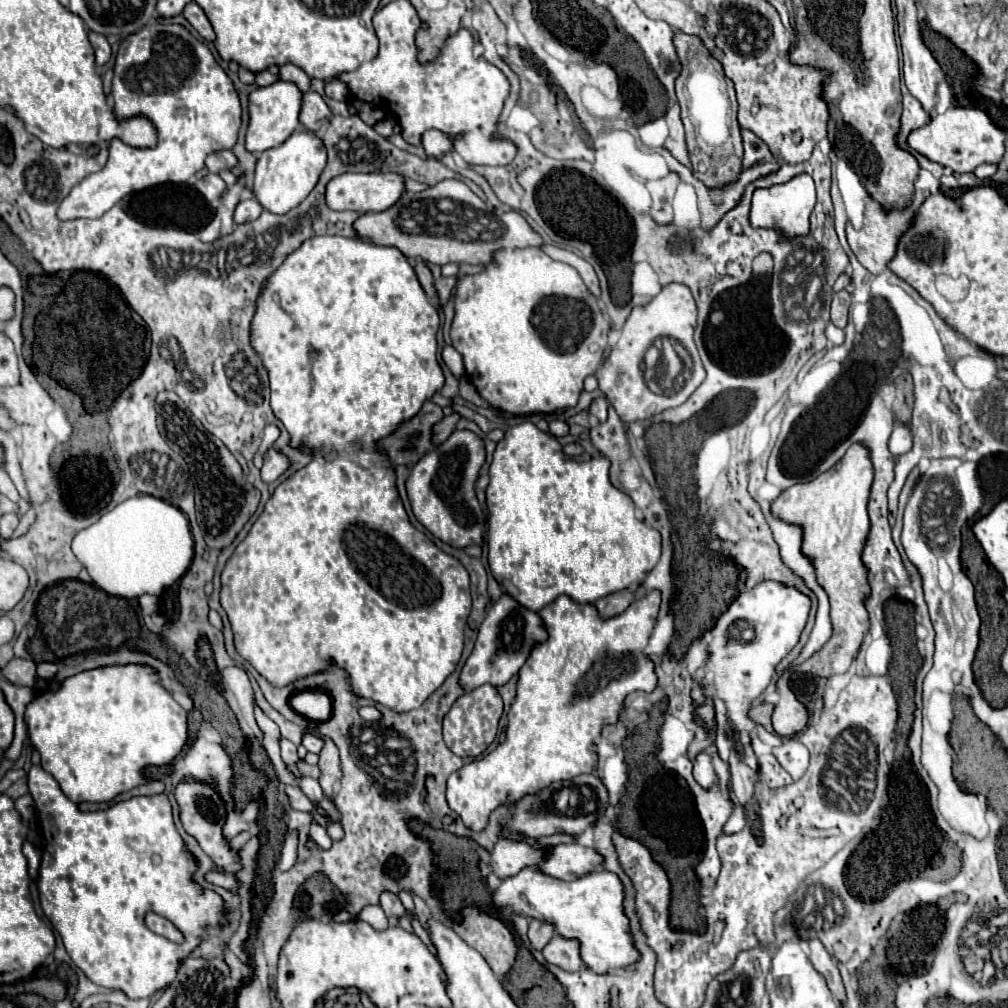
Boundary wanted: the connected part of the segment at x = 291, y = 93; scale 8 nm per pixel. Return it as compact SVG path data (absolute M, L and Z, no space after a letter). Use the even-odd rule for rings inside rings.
M274 82L266 88L258 88L250 94L250 124L246 132L246 148L250 152L264 152L270 148L280 146L296 128L298 128L298 114L302 106L302 90L294 82Z

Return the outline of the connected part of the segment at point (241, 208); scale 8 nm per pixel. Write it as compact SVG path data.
M244 198L244 200L238 202L234 218L236 218L238 224L244 224L244 222L250 222L250 220L256 220L260 214L262 214L260 202L256 202L256 198Z

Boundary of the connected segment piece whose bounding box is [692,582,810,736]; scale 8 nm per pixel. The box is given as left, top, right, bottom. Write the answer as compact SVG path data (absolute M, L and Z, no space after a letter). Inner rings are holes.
M762 582L760 586L738 596L738 602L732 602L722 618L716 620L712 628L712 640L708 642L708 658L704 666L696 670L694 678L704 684L704 692L698 688L692 690L692 698L700 704L704 694L712 700L722 700L726 708L726 718L732 726L732 734L740 736L740 730L752 730L752 722L748 722L748 708L752 698L762 694L768 682L774 676L778 662L796 646L800 632L806 626L810 612L810 598L794 586L784 582ZM738 620L746 620L754 628L754 640L746 642L750 650L730 650L730 634L728 626Z

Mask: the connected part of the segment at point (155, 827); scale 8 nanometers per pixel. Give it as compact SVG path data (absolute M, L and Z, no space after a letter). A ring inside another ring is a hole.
M32 766L28 772L28 788L34 798L42 836L46 840L42 862L38 868L40 904L46 918L60 932L62 942L74 960L74 964L96 984L120 990L128 998L150 998L158 990L164 990L176 980L178 964L188 958L202 940L204 928L210 924L226 926L228 912L224 900L214 890L206 890L194 880L198 870L196 856L186 848L186 842L178 834L172 820L172 806L166 794L136 796L126 802L118 802L108 810L80 812L78 806L64 798L58 782L40 766ZM146 912L156 912L168 918L186 938L184 944L170 944L170 940L154 934L146 924Z

